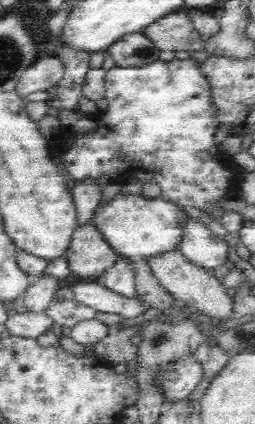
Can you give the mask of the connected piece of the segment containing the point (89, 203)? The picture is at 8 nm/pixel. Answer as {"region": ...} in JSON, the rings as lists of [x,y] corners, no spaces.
{"region":[[[83,180],[71,184],[78,226],[91,223],[102,200],[102,189],[97,180]]]}

